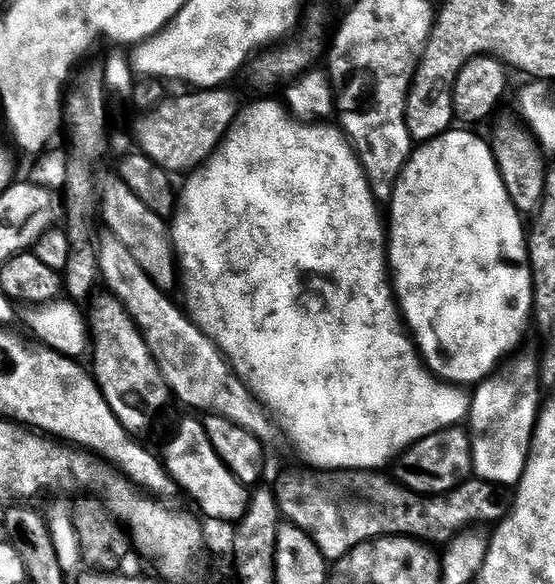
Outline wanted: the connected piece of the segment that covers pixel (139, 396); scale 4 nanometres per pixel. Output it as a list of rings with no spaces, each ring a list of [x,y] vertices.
[[[112,293],[92,296],[93,304],[87,307],[87,322],[91,332],[91,374],[96,379],[107,405],[130,431],[145,431],[157,419],[157,414],[171,401],[171,390],[156,357],[131,313]]]

